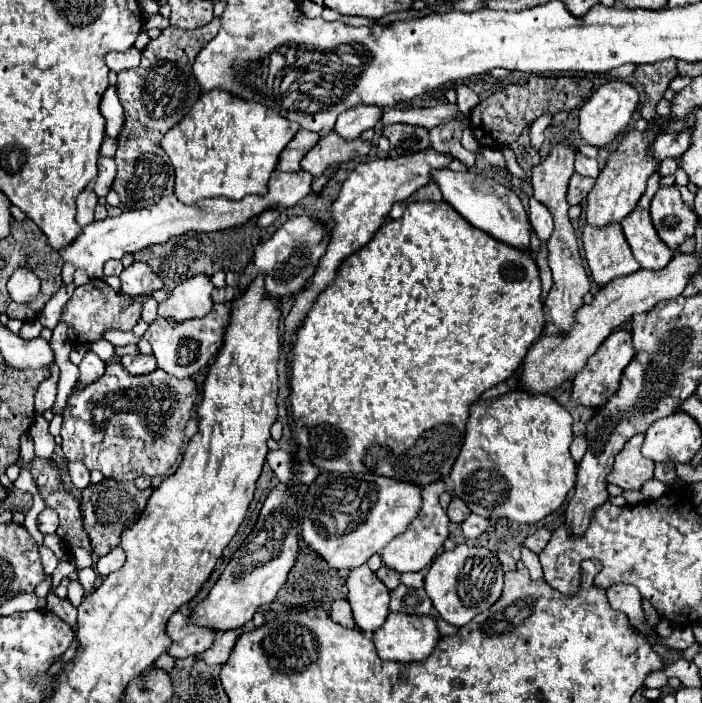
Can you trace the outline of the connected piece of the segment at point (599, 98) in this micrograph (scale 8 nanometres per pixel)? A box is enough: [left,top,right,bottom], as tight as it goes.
[578,79,640,147]

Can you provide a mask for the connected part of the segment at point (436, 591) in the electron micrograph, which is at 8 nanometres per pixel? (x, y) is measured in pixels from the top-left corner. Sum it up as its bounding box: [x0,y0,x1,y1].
[424,545,504,627]

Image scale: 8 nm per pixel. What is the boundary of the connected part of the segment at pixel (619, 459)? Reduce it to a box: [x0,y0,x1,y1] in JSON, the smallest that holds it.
[608,433,654,489]

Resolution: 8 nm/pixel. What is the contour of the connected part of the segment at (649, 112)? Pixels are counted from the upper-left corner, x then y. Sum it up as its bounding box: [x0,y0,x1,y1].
[634,59,678,123]

